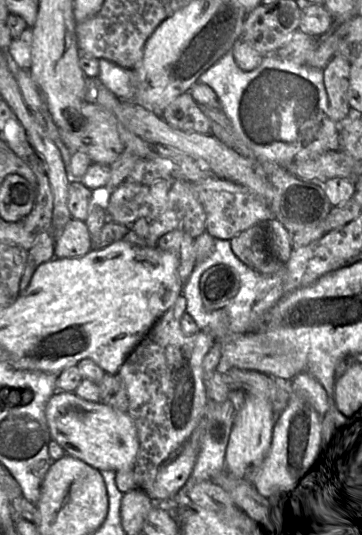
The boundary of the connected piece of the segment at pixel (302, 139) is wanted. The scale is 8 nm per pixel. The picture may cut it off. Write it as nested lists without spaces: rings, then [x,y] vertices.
[[[230,50],[201,74],[197,82],[204,83],[215,91],[236,135],[255,157],[285,167],[300,158],[339,150],[338,125],[328,115],[328,97],[322,69],[282,59],[273,52],[266,54],[254,70],[243,71],[237,66]]]

